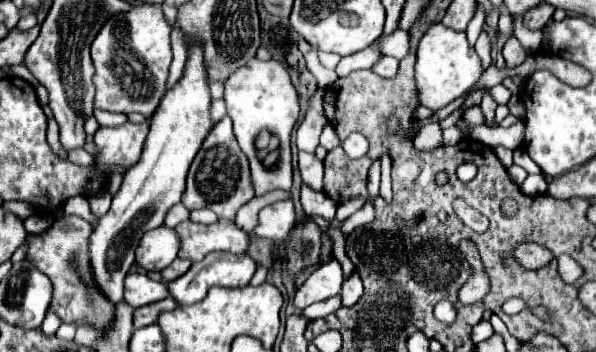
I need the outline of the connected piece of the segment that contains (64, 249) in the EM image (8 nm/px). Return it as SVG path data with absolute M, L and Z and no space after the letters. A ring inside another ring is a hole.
M62 216L54 221L54 226L38 236L28 236L26 258L34 262L54 286L52 308L64 322L92 324L96 330L104 330L114 320L114 304L96 288L92 278L92 268L88 260L88 236L92 224L80 216Z

